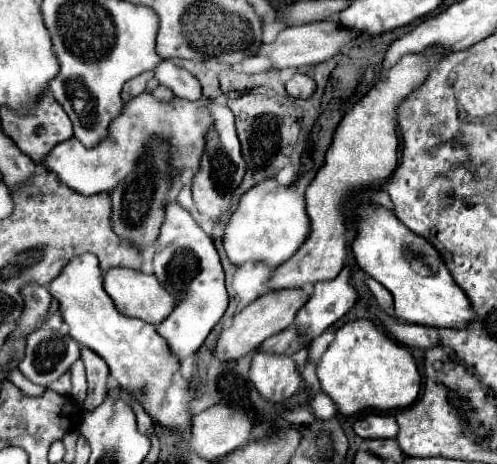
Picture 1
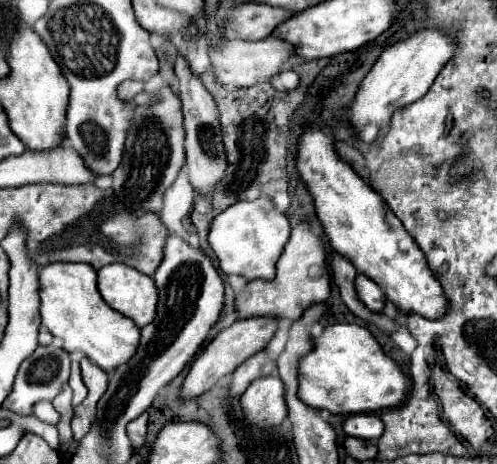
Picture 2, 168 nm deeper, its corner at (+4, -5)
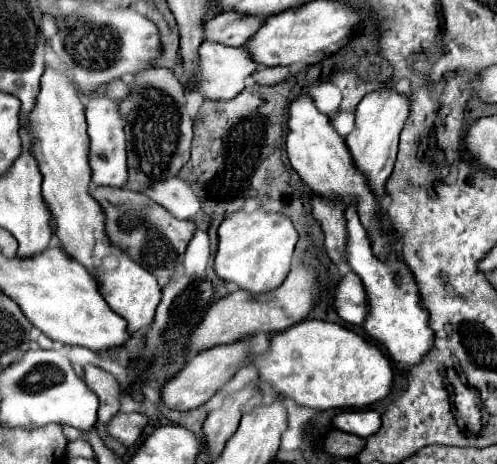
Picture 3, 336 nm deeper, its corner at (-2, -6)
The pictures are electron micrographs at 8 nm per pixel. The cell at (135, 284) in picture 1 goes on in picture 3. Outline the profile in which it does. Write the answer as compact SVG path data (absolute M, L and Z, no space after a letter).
M49 66L45 68L41 76L41 90L35 98L33 110L27 114L27 120L27 128L33 138L31 154L43 174L43 200L57 220L55 234L61 240L61 248L97 278L105 302L113 312L127 320L129 332L147 328L161 302L161 288L149 270L143 270L137 262L119 252L119 248L113 248L105 236L105 216L99 204L89 196L91 170L87 168L87 126L83 102L77 86L65 72Z

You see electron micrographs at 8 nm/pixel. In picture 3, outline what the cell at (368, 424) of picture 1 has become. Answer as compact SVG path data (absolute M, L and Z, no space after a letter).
M351 410L351 412L341 412L339 416L333 418L333 424L337 430L369 438L381 428L381 414L375 410Z

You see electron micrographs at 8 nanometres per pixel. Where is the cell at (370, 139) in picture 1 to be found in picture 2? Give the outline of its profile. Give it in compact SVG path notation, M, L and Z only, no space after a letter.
M299 223L285 245L283 255L277 263L277 277L273 281L249 281L245 285L247 295L235 299L235 311L239 319L247 317L275 317L277 321L289 319L291 323L301 319L305 309L325 303L329 297L329 271L327 271L327 253L321 239L313 233L309 223Z

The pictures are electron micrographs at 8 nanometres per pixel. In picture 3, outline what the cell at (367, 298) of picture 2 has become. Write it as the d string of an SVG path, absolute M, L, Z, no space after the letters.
M353 270L347 272L337 286L335 310L349 324L363 324L369 314L367 292Z

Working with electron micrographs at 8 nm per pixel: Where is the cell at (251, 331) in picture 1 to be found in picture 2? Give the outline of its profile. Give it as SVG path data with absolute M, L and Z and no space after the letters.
M261 317L239 319L231 327L223 329L213 341L209 341L205 345L205 349L191 363L189 373L187 373L187 377L185 377L183 385L181 385L179 399L181 401L197 399L205 391L209 391L217 383L217 379L223 379L227 375L231 375L245 359L249 359L251 355L255 355L255 353L259 353L261 349L267 347L267 343L271 341L275 329L277 329L277 319L261 319Z

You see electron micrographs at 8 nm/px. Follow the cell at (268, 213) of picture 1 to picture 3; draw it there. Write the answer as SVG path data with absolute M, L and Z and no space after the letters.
M263 208L253 212L239 210L221 222L217 234L219 250L215 256L215 272L219 278L235 282L239 288L255 294L275 290L285 280L297 242L297 232L285 214L265 212Z

